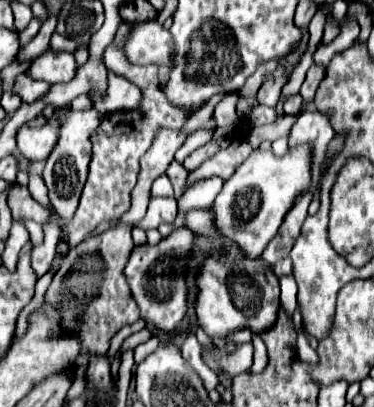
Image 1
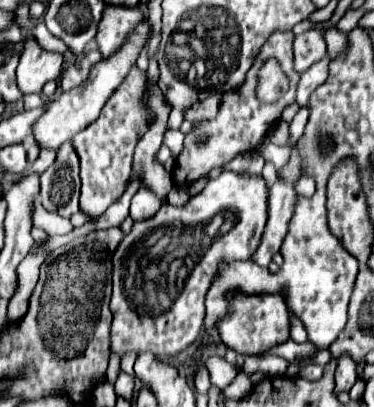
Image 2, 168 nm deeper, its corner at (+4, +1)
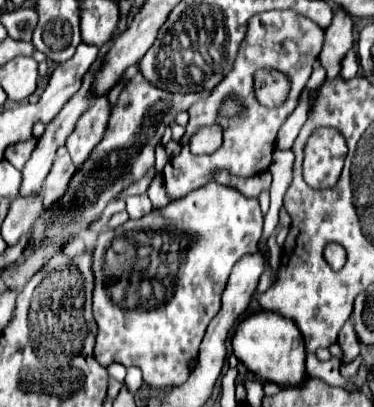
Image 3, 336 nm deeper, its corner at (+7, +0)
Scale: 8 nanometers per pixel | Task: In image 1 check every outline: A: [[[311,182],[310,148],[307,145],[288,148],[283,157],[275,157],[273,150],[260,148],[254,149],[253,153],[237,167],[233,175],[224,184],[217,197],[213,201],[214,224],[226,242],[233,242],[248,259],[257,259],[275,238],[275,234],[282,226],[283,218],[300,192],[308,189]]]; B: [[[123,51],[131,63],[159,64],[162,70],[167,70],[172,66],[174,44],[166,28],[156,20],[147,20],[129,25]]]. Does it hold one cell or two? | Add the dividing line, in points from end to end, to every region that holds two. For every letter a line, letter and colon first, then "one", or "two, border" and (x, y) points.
A: one
B: one

